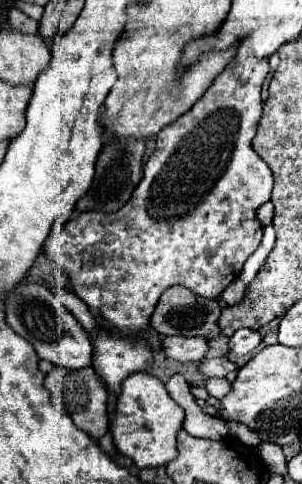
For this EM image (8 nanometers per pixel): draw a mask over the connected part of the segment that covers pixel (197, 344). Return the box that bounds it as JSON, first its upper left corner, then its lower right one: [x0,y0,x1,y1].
[161,337,207,363]

